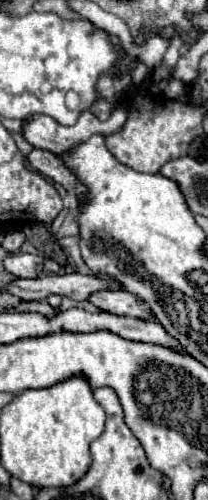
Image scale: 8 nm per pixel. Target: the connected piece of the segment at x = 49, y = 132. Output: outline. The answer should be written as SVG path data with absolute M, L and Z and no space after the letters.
M125 107L113 111L107 121L99 121L91 111L83 111L75 125L67 127L51 119L49 115L31 115L31 119L23 121L23 137L37 149L47 149L51 153L63 153L75 147L81 141L87 141L91 133L111 135L125 123Z

